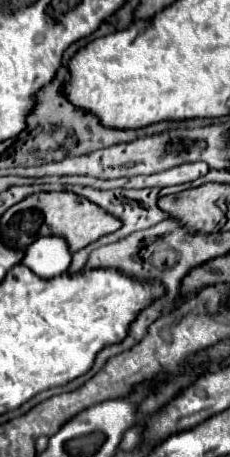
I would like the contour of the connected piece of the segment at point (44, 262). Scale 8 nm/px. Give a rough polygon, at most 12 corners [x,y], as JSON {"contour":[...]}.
{"contour":[[62,237],[34,241],[22,263],[42,279],[66,273],[72,253]]}

